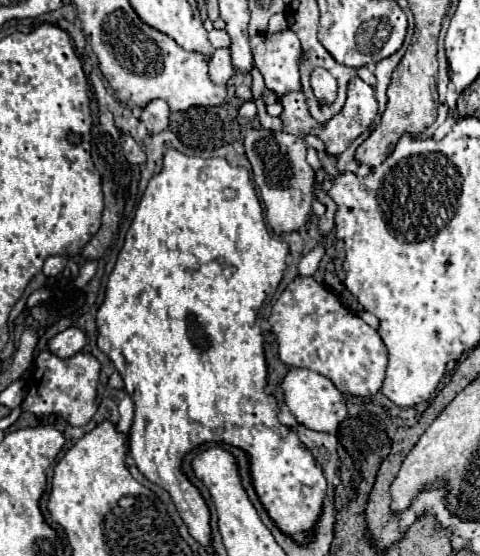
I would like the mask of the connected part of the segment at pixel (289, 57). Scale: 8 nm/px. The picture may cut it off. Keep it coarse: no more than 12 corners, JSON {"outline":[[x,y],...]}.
{"outline":[[292,30],[250,38],[266,88],[298,92],[300,42]]}

